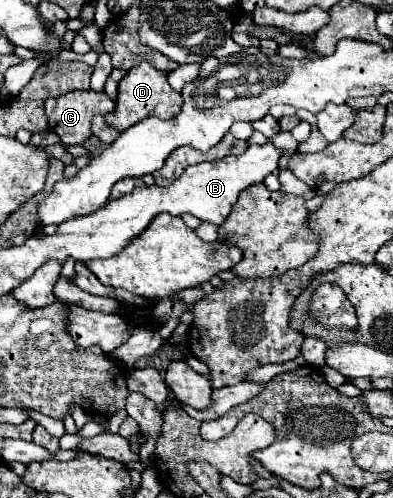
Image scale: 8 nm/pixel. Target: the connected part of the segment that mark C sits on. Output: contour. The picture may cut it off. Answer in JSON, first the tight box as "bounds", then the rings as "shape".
{"bounds":[45,90,115,146],"shape":[[[75,90],[75,92],[69,92],[69,94],[63,94],[63,96],[57,96],[57,98],[49,98],[45,102],[45,114],[49,118],[49,130],[53,130],[59,138],[61,138],[61,144],[65,146],[71,146],[71,144],[83,144],[89,136],[91,136],[91,120],[97,116],[97,114],[109,114],[115,110],[115,102],[105,94],[97,94],[93,90]]]}

